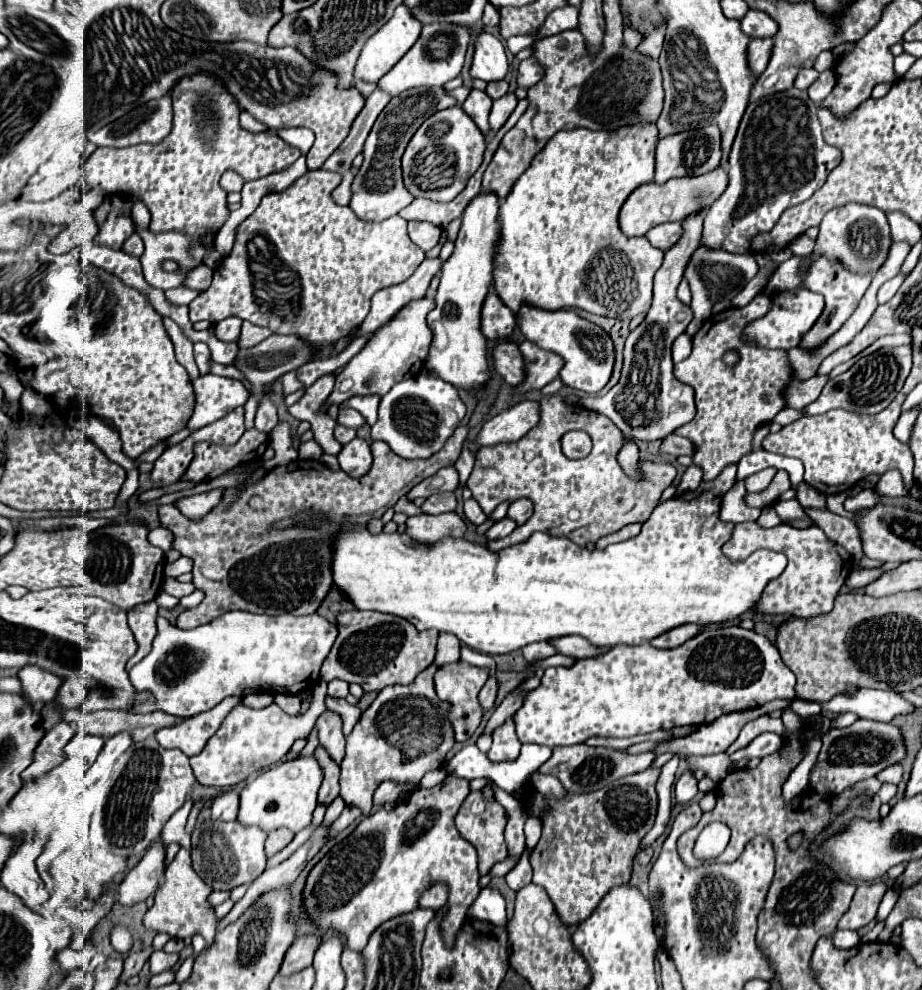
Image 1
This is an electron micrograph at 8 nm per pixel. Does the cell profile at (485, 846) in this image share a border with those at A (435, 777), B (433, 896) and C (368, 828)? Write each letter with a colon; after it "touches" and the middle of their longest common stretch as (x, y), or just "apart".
A: apart
B: apart
C: touches (465, 838)

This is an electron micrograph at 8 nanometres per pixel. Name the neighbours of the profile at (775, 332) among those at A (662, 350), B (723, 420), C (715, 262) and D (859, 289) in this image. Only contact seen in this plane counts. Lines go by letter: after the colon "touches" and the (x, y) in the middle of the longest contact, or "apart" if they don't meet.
A: apart
B: touches (753, 320)
C: apart
D: touches (821, 312)

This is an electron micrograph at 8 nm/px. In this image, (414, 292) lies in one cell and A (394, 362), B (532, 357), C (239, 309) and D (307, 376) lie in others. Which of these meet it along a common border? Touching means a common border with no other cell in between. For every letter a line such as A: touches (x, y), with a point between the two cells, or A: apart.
A: touches (398, 311)
B: apart
C: touches (385, 288)
D: touches (362, 334)

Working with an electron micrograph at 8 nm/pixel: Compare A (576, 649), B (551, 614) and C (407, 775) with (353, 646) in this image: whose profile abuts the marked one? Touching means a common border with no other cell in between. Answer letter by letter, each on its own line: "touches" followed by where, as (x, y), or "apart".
A: apart
B: touches (390, 614)
C: touches (406, 683)

